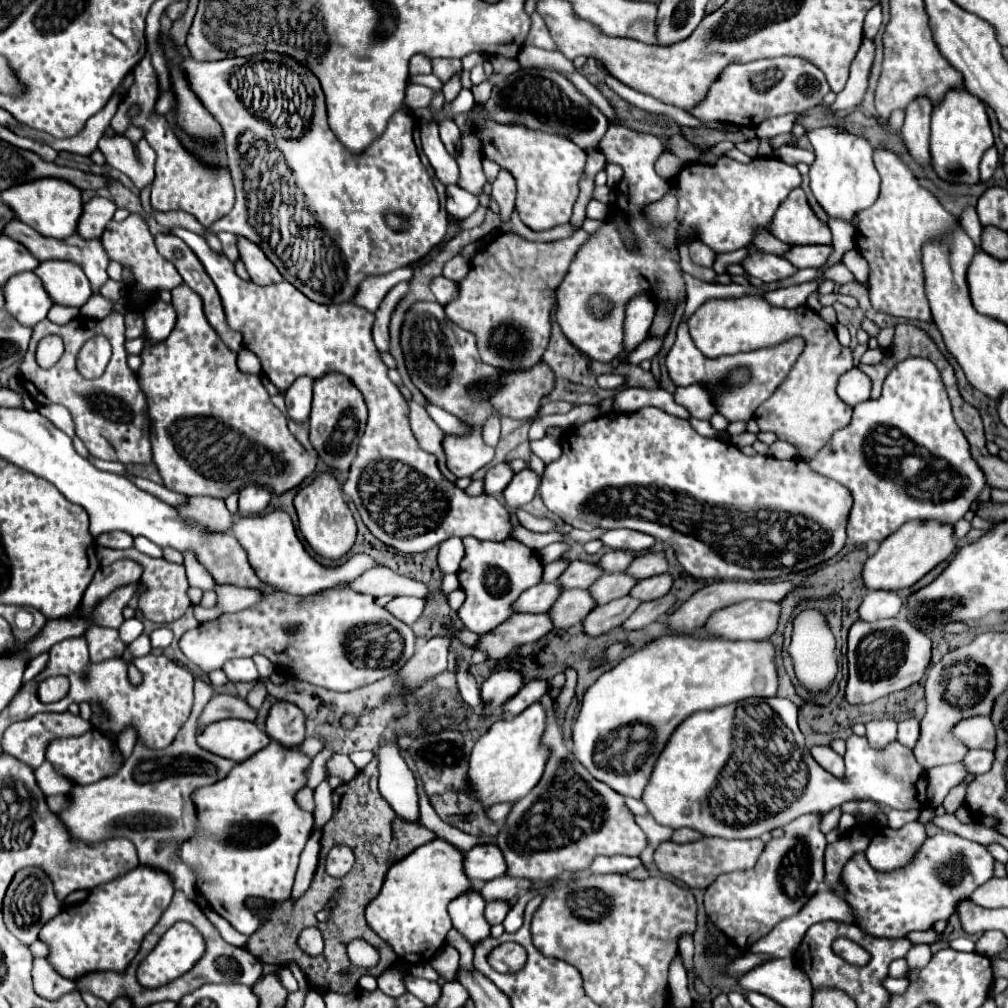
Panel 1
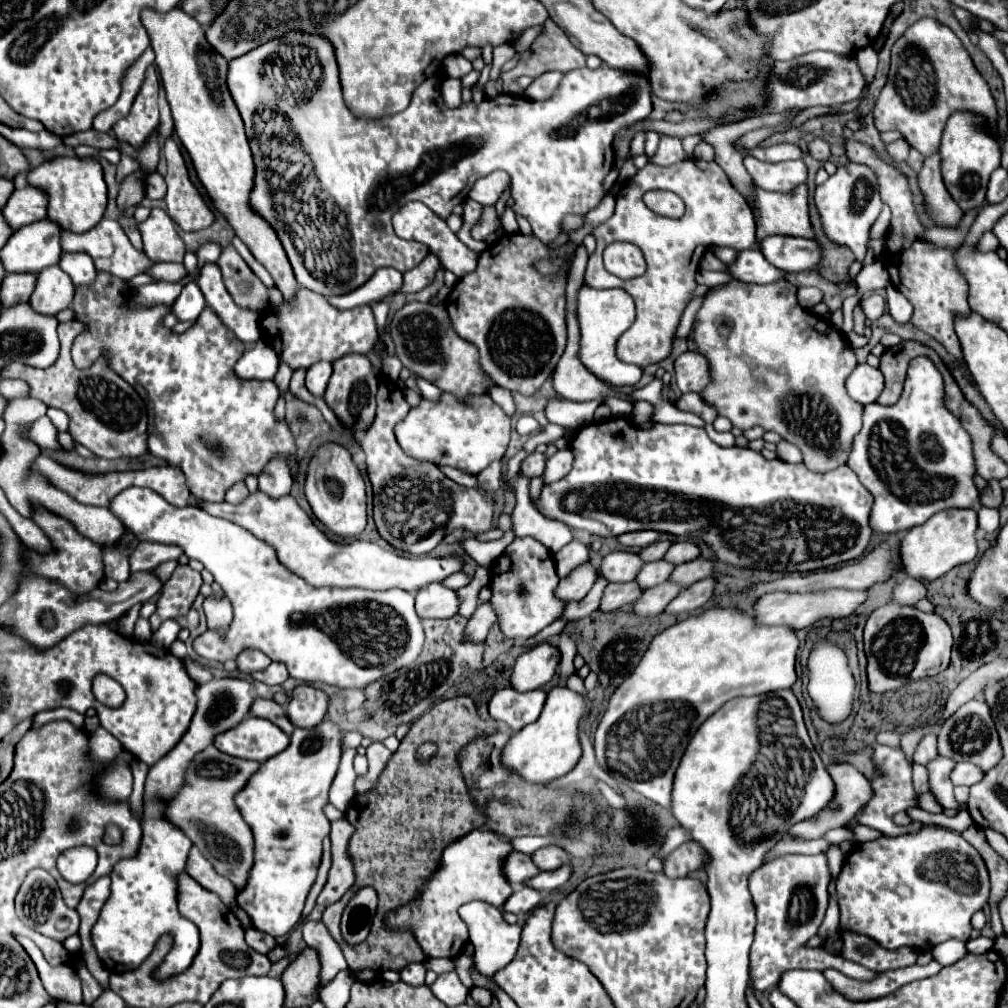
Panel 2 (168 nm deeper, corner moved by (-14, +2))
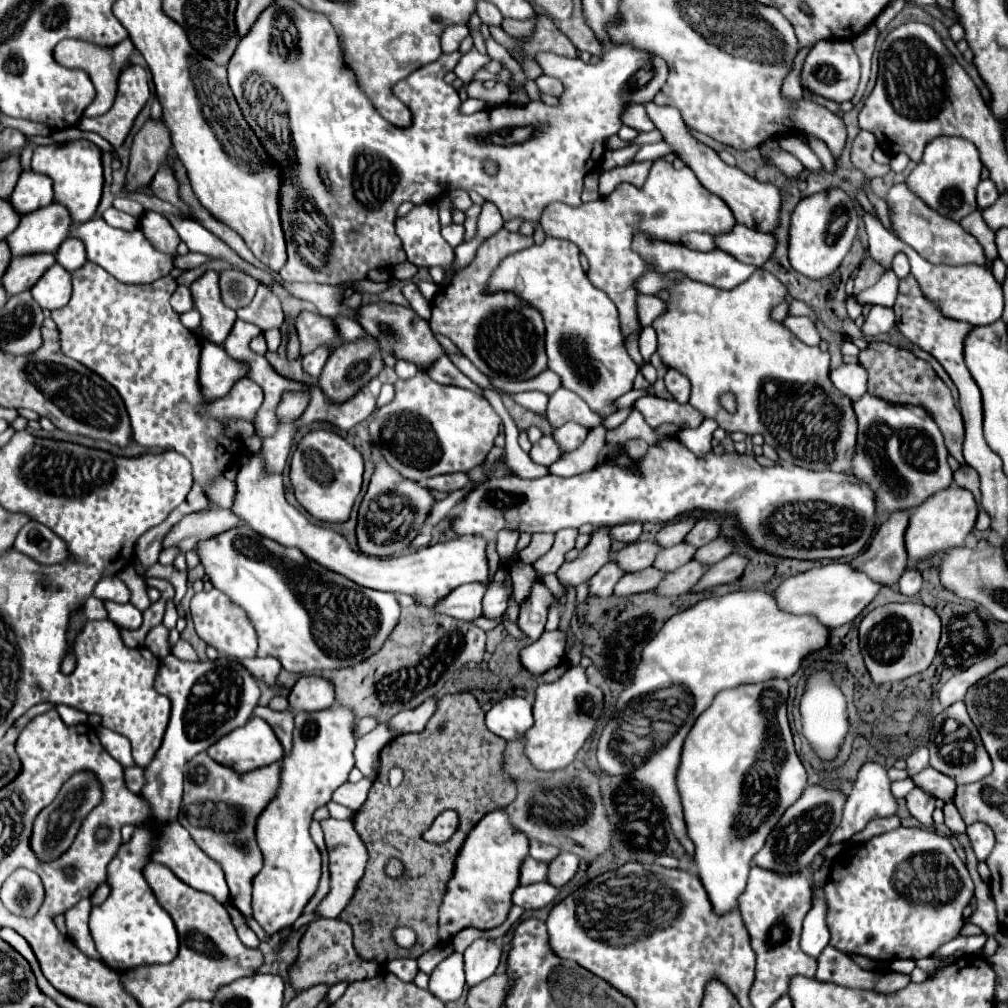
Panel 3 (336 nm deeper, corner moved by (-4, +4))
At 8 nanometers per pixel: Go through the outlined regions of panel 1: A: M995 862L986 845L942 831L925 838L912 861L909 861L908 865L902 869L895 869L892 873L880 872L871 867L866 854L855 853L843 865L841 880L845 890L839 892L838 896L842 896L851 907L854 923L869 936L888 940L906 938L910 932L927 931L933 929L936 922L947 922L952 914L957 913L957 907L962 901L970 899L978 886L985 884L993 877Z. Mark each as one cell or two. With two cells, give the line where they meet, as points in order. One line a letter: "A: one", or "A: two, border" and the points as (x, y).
A: one

